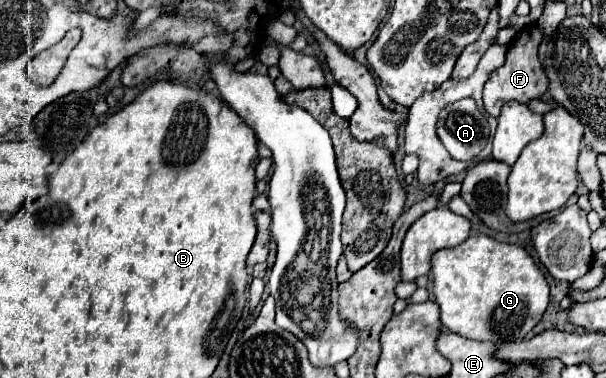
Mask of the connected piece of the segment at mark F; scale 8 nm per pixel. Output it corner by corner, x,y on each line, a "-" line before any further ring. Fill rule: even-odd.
530,26
530,28
524,28
518,38
512,42
512,46
508,48
508,56
506,56
506,62
494,70
484,86
484,108
490,116
498,118
500,116
500,108
510,102
510,100
516,100
516,102
522,102
522,104
528,104
530,100
536,100
536,98
542,98
544,92
548,90
548,78
542,70
542,64
538,60
538,44
542,40
542,34
536,26

